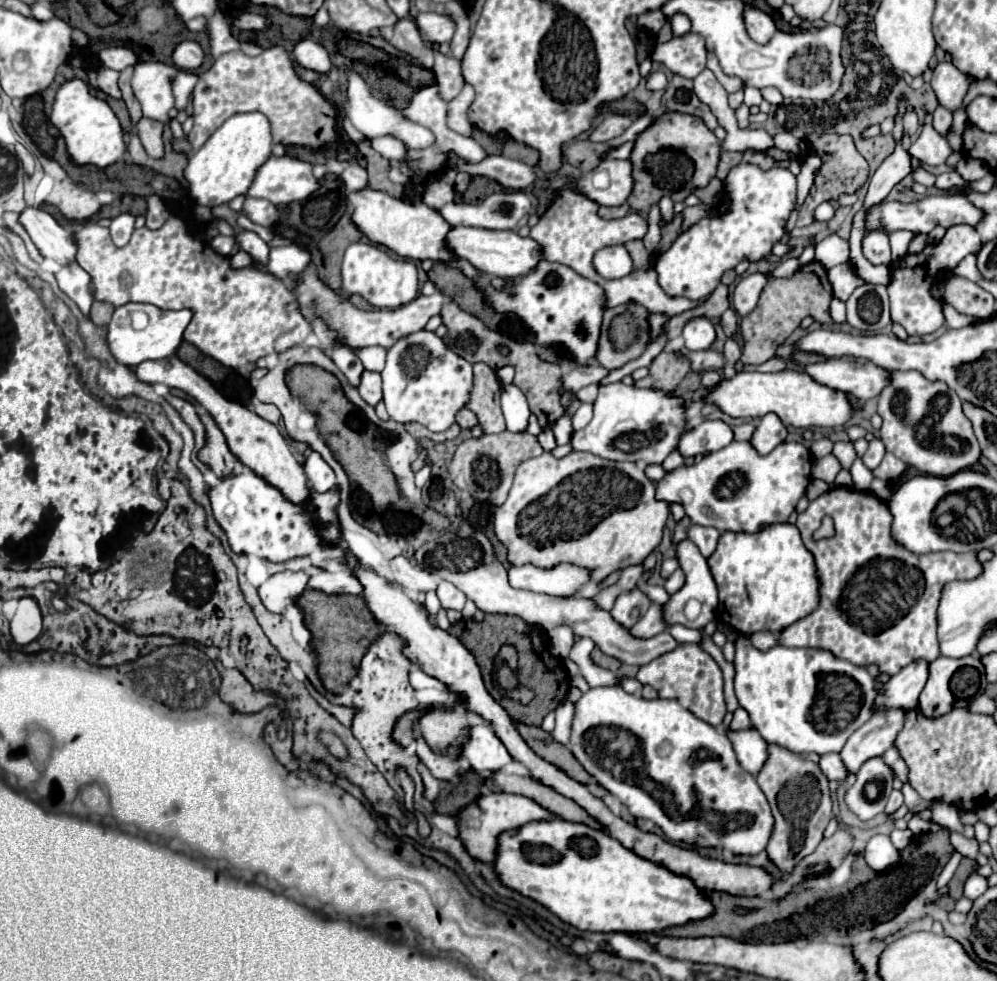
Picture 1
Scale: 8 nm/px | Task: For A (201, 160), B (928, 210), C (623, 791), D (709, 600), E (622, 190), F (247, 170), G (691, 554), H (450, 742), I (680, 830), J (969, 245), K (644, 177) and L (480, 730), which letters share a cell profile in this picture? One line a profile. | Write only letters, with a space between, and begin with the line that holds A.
A F
B
C I
D G
E
H
J
K
L

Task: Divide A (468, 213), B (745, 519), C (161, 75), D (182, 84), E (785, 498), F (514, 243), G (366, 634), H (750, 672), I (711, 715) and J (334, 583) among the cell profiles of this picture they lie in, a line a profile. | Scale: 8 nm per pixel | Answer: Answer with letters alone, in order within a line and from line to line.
A
B E
C
D
F
G
H
I
J

